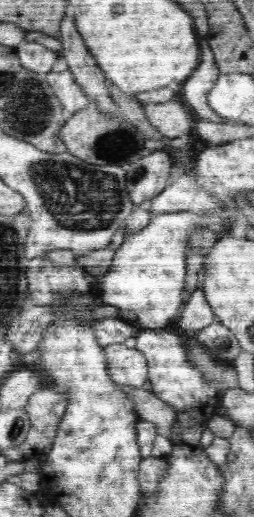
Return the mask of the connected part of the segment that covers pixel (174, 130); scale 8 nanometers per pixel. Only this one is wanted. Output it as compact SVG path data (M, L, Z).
M178 101L164 104L146 104L144 112L152 127L165 138L172 139L184 136L195 126L194 118Z

